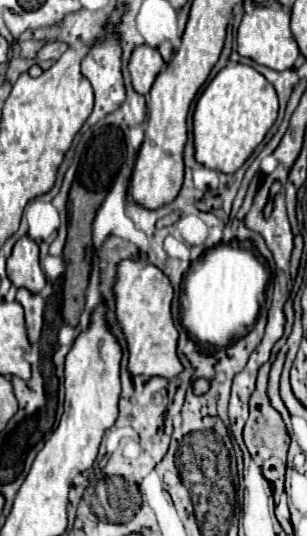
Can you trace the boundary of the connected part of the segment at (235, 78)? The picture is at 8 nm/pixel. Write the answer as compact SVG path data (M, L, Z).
M227 64L203 90L193 112L195 160L211 170L233 174L263 142L277 120L277 96L272 84L251 66Z

